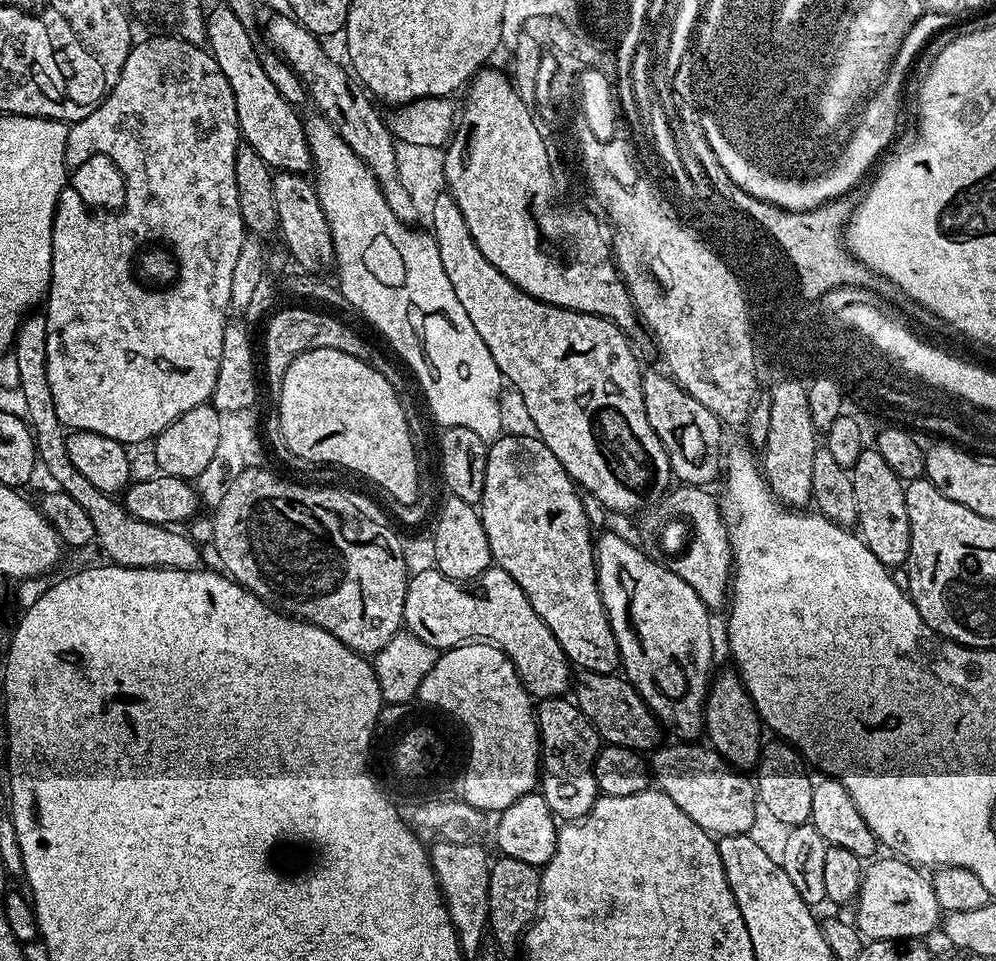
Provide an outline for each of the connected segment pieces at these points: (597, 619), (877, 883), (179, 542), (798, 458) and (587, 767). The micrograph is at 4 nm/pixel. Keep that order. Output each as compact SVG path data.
M501 435L500 439L488 444L486 486L482 490L478 511L495 567L506 570L506 574L522 586L522 594L530 598L530 606L538 610L538 618L550 626L569 661L586 672L615 673L621 667L620 651L600 597L600 584L596 581L593 525L584 509L581 493L566 474L562 462L558 462L558 458L554 458L554 454L550 454L535 435Z
M876 858L865 867L864 877L860 883L860 892L854 901L856 917L854 923L861 936L868 940L898 940L901 942L916 942L928 938L932 931L937 931L942 920L942 910L938 906L938 898L934 898L934 886L927 875L919 876L917 865L909 864L907 860Z
M29 314L20 323L20 329L16 331L14 353L19 367L19 390L26 396L29 411L26 420L36 442L37 461L46 466L59 491L70 494L70 498L74 498L74 502L86 510L90 522L94 522L95 543L100 544L111 563L127 568L194 570L201 567L201 545L187 531L134 518L115 495L98 490L98 486L93 486L83 474L78 474L74 462L70 462L68 432L58 418L58 410L54 410L54 394L50 394L50 378L46 378L46 315L36 315Z
M797 378L780 380L772 388L768 405L770 434L766 434L766 446L762 449L762 475L781 504L807 505L812 499L814 454L818 447L818 429L810 418L808 390L801 387Z
M552 696L535 705L536 729L540 731L538 791L546 798L552 815L561 821L580 820L594 806L598 795L592 764L602 741L595 726L571 699Z

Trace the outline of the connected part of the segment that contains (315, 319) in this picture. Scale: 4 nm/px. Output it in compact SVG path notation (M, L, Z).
M306 306L306 307L310 307L310 308L284 308L281 310L281 312L273 311L271 313L271 316L273 315L272 321L269 322L268 329L266 329L264 332L264 366L263 366L263 362L262 362L262 372L263 372L263 375L264 375L264 372L266 375L268 375L268 384L270 387L272 387L272 390L278 390L282 386L282 378L286 374L286 370L290 366L290 362L294 359L294 357L301 356L301 354L303 352L309 352L310 350L338 350L342 354L350 354L351 356L356 356L360 360L368 360L369 359L370 354L368 354L367 342L364 341L363 338L360 337L359 334L356 333L355 330L352 329L350 325L343 324L343 322L340 321L338 317L336 317L339 315L330 314L330 315L334 315L334 316L327 316L327 314L324 312L315 312L315 310L314 310L314 309L316 309L315 307L312 307L312 306Z

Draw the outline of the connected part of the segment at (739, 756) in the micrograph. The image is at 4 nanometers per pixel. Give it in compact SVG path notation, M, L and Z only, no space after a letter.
M729 670L713 679L708 690L708 702L704 705L704 732L707 743L715 748L733 768L755 769L761 756L760 742L762 721L756 713L752 696L745 690L743 682L735 671Z

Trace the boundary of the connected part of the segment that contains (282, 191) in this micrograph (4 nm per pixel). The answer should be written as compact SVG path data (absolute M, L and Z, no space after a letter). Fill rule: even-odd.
M277 171L272 177L274 186L274 210L278 210L278 236L284 239L288 252L301 264L305 273L324 274L333 267L336 259L330 226L322 204L318 202L315 183L299 172Z

